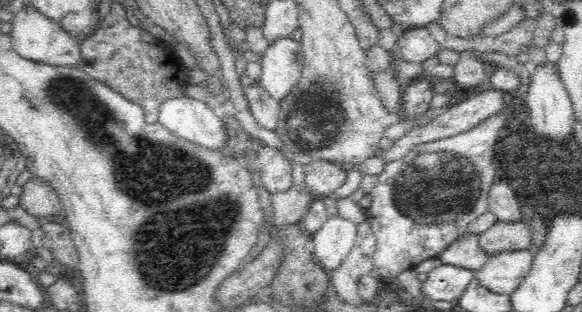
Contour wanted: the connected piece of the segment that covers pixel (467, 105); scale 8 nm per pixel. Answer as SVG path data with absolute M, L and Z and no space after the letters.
M489 86L479 88L475 95L465 99L464 101L450 107L444 113L434 117L429 123L421 127L410 129L404 136L396 139L391 148L383 152L383 159L387 162L394 162L395 158L401 159L406 156L406 152L410 152L414 146L434 142L436 139L450 138L457 134L462 134L468 130L472 130L478 126L483 120L490 118L493 114L499 113L508 103L504 101L502 91L494 90Z

